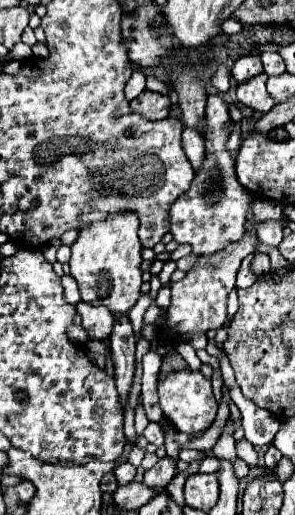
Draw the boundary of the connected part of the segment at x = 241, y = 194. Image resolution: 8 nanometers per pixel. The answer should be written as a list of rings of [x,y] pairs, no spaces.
[[[209,95],[207,111],[205,111],[205,161],[201,169],[195,173],[195,179],[169,209],[171,235],[181,245],[187,243],[193,247],[195,255],[215,255],[225,251],[227,245],[241,241],[245,235],[247,211],[251,205],[251,197],[247,189],[237,181],[235,161],[227,151],[229,139],[229,105],[219,95]]]

